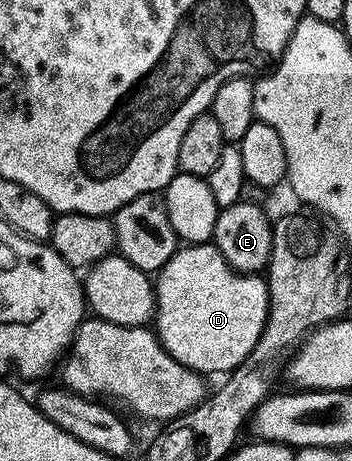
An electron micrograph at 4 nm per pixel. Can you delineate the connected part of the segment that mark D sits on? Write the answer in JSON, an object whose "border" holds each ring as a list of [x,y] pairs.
{"border":[[[214,244],[181,245],[155,275],[154,289],[156,337],[178,364],[203,376],[241,366],[268,321],[267,281],[234,270]]]}

